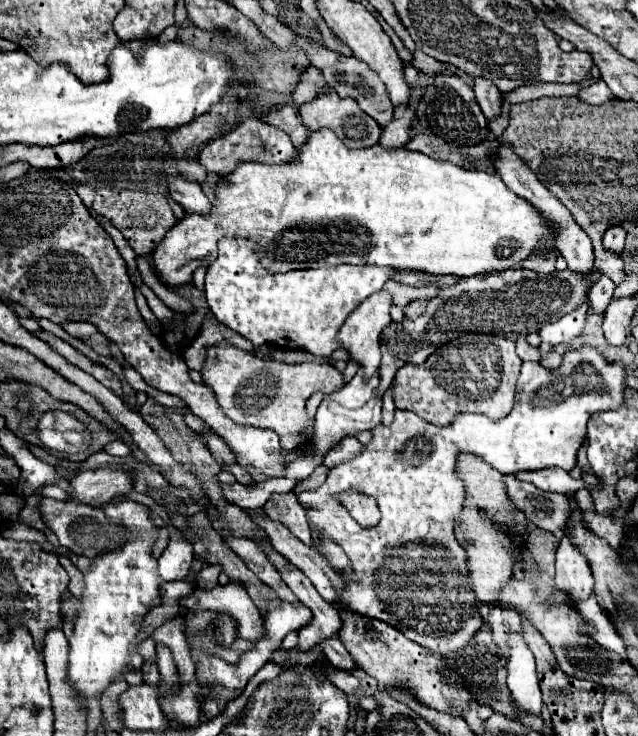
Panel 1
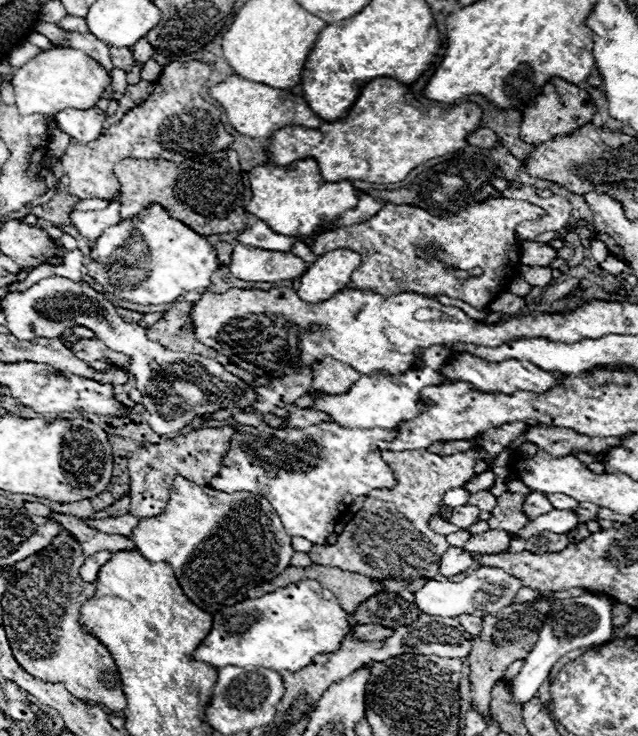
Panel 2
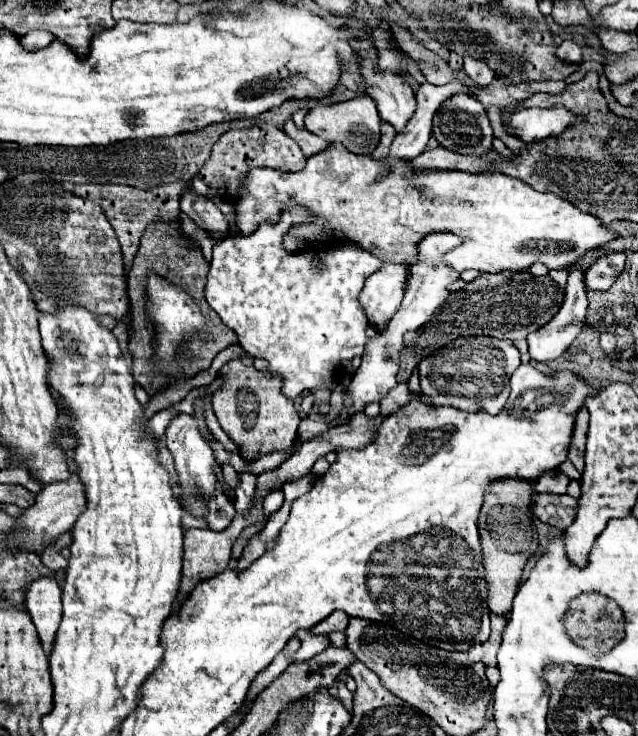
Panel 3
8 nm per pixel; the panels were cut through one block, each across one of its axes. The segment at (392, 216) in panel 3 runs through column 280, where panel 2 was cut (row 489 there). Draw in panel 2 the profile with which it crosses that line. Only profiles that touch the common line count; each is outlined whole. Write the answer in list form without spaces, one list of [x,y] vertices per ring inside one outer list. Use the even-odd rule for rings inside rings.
[[[182,476],[174,480],[166,510],[160,516],[140,518],[138,526],[132,532],[132,540],[146,560],[168,562],[184,594],[208,614],[214,614],[224,606],[242,602],[250,588],[270,582],[274,576],[288,568],[294,552],[290,548],[292,536],[286,534],[276,510],[262,496],[246,490],[226,494],[212,490],[210,486],[198,486]]]

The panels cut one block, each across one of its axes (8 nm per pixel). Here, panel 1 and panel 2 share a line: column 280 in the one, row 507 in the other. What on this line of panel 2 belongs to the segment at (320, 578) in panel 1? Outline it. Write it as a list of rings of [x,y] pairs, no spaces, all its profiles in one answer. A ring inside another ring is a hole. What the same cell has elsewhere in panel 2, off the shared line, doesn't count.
[[[528,494],[526,502],[524,502],[524,512],[528,514],[528,518],[538,518],[542,514],[548,514],[550,510],[554,510],[554,506],[550,504],[550,500],[546,498],[546,494]]]

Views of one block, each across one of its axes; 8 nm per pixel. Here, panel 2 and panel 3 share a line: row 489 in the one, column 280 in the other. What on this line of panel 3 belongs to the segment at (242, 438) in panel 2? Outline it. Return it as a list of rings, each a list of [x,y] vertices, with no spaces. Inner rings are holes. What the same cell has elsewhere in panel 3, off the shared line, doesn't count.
[[[294,204],[280,214],[278,222],[264,222],[250,236],[230,236],[216,242],[208,272],[208,304],[222,322],[236,332],[240,346],[250,356],[266,360],[268,370],[282,378],[282,394],[288,400],[296,400],[302,392],[320,386],[332,390],[342,380],[344,364],[364,352],[368,344],[368,316],[358,302],[358,294],[362,292],[368,274],[380,268],[380,258],[348,240],[338,240],[324,250],[288,252],[284,248],[288,230],[296,224],[312,224],[316,220],[318,218],[306,208]]]

